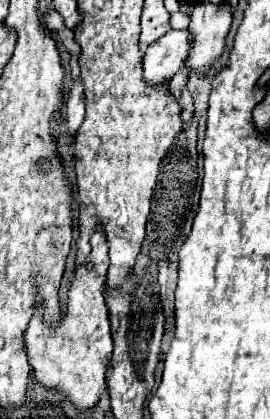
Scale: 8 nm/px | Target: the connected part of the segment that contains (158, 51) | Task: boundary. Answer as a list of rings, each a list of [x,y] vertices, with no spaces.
[[[170,31],[166,37],[160,37],[154,45],[150,45],[142,59],[144,81],[148,85],[160,85],[164,81],[170,81],[188,57],[188,41],[188,31]]]

